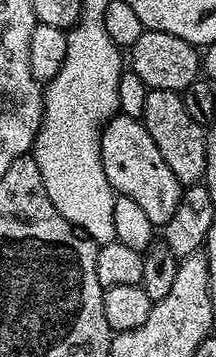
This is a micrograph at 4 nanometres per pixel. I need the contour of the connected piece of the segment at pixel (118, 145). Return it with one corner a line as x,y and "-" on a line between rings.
112,116
101,129
101,161
103,174
107,174
107,182
117,196
131,198
151,218
155,226
164,226
171,222
171,214
175,214
175,206
179,206
179,198
183,185
171,174
171,166
159,154
159,146
155,146
155,138
147,134
144,123
135,116

